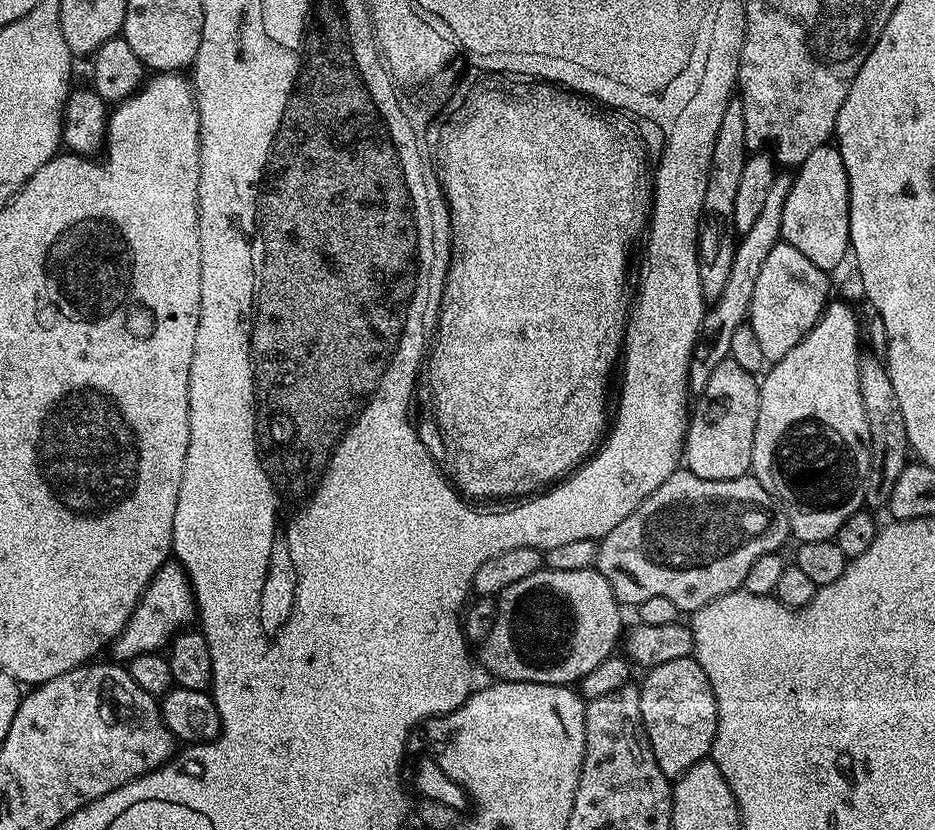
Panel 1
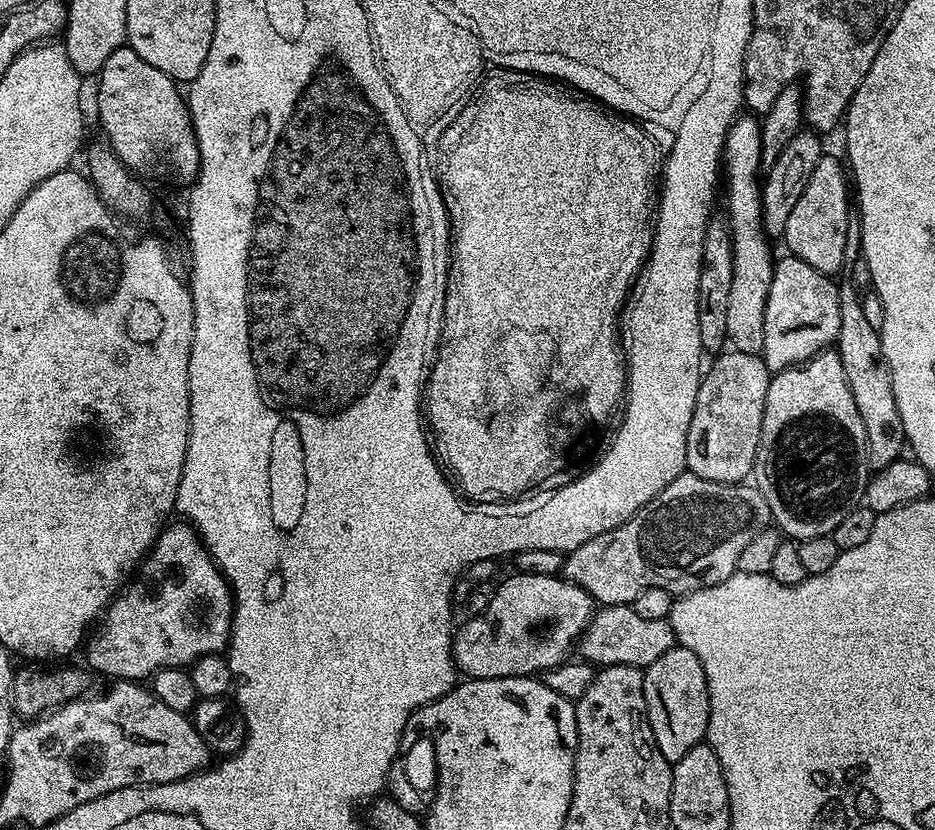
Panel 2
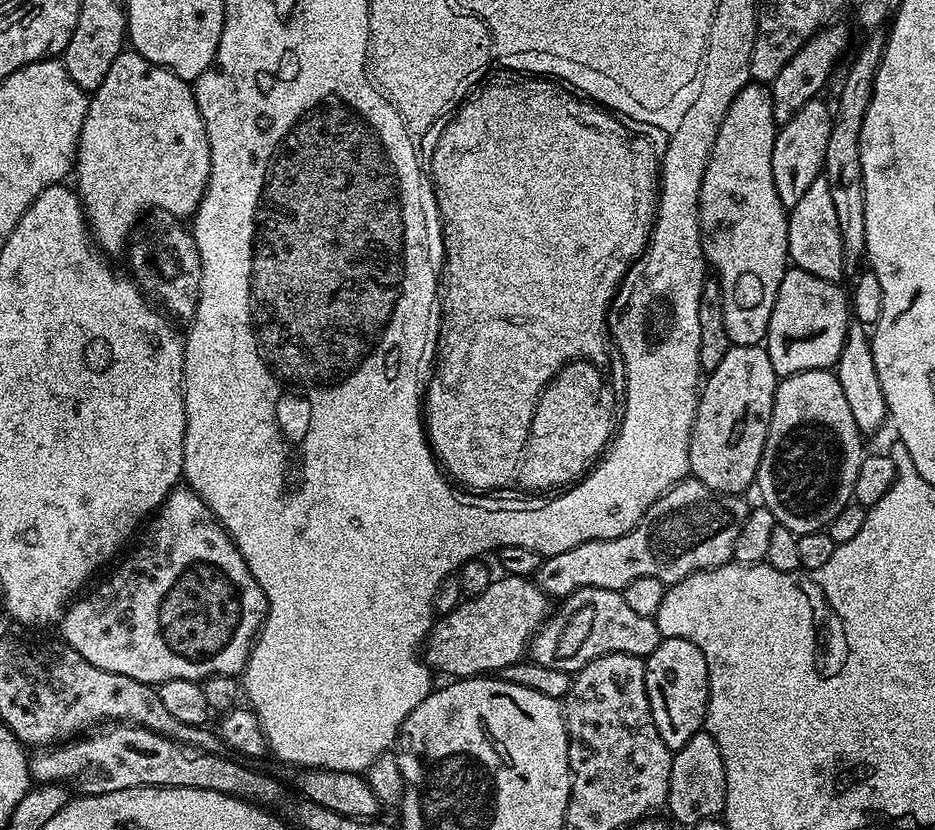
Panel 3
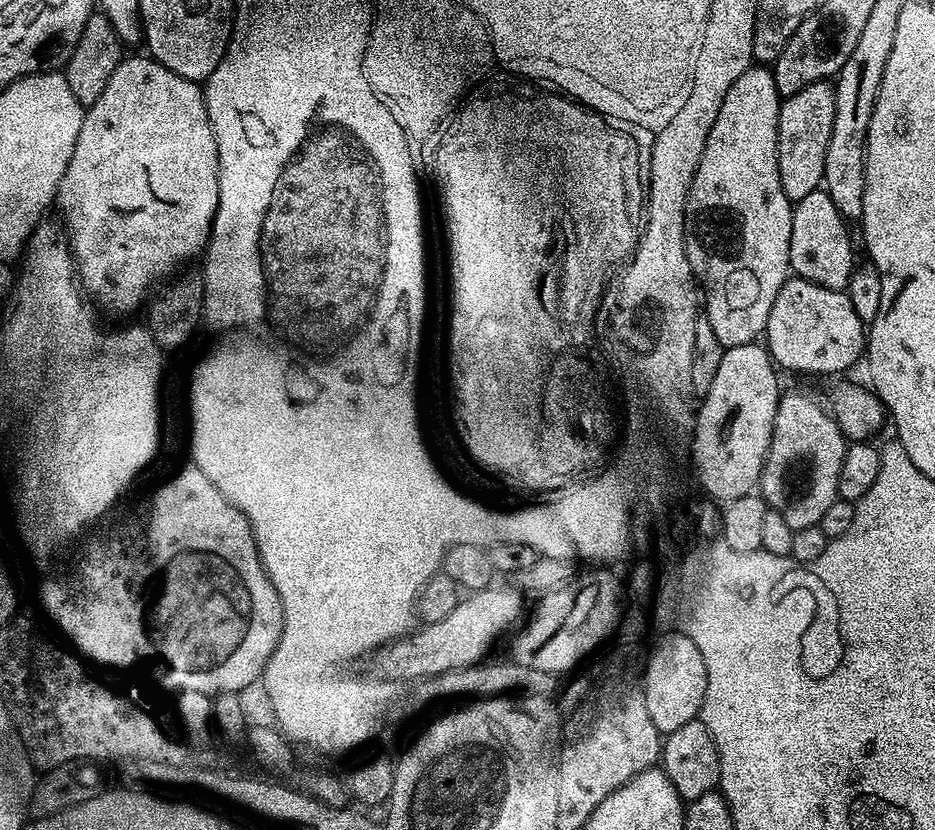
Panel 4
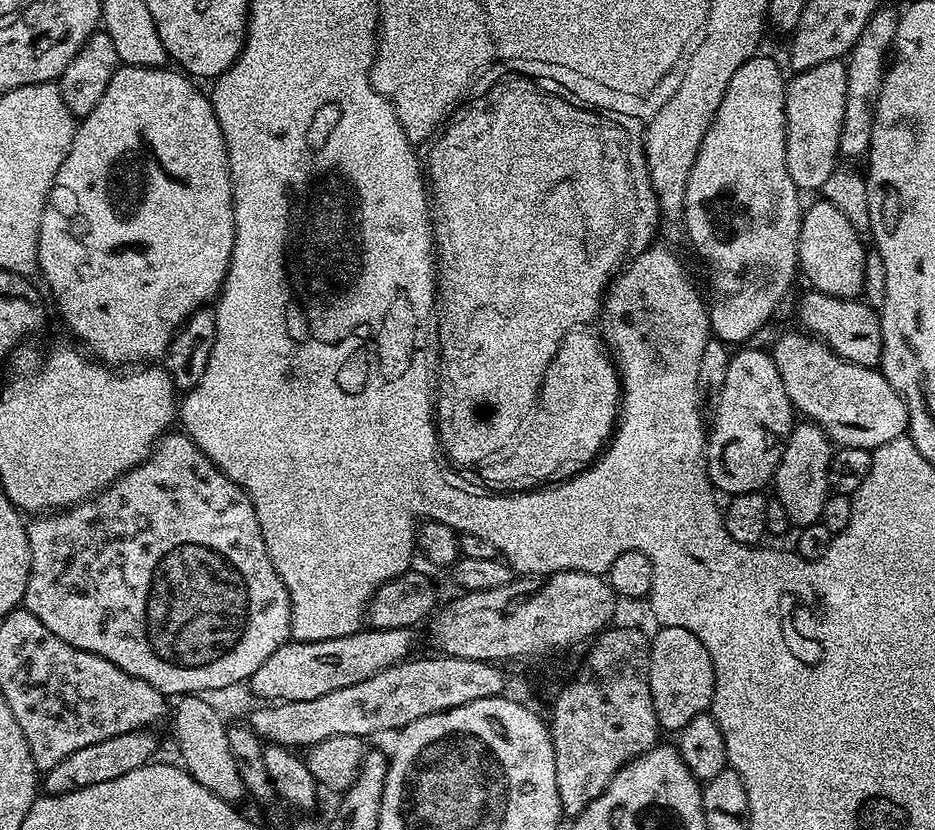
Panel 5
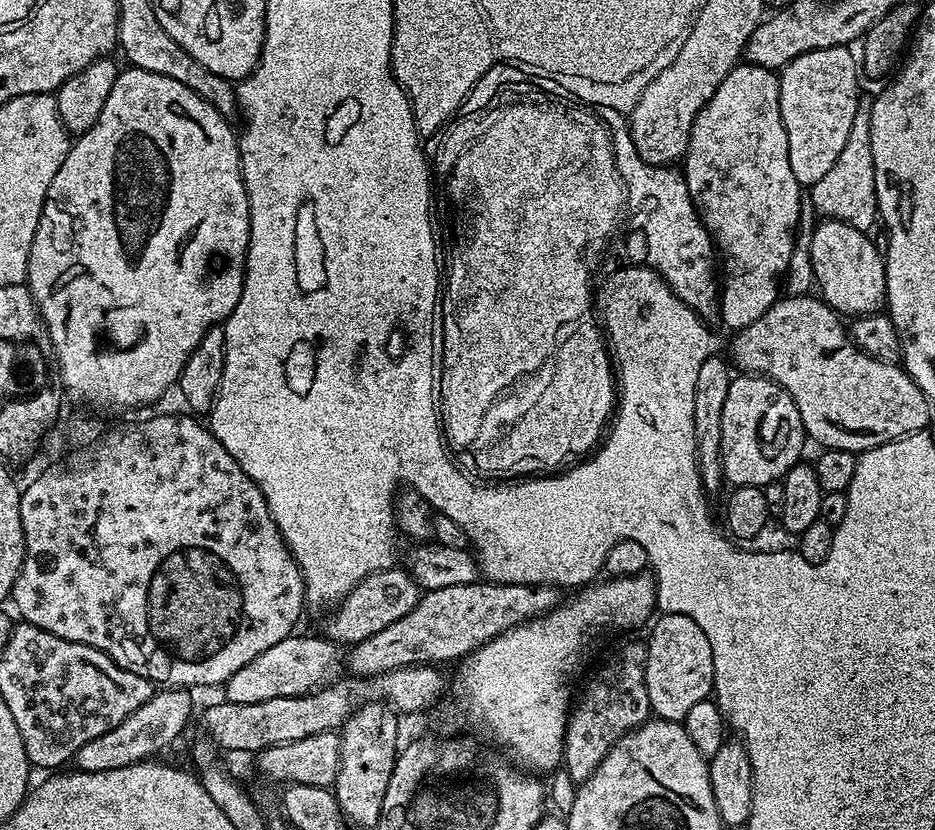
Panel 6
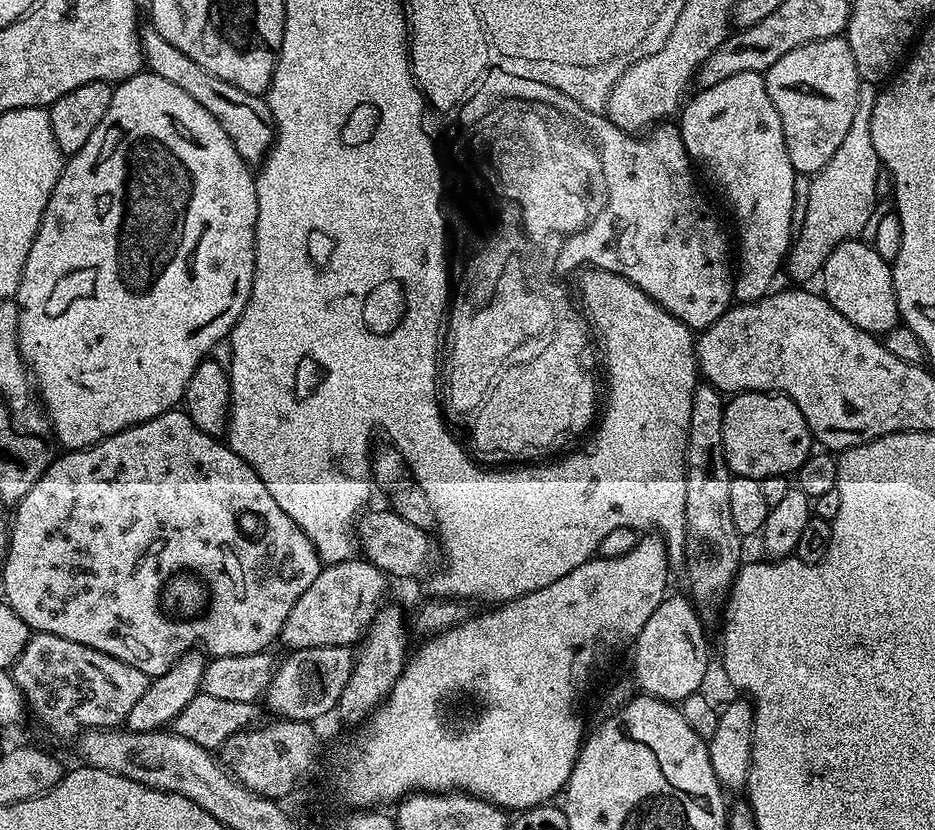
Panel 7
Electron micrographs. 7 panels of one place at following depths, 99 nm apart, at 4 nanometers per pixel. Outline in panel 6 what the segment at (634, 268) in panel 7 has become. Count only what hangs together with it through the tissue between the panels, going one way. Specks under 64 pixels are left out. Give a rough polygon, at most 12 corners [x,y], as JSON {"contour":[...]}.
{"contour":[[612,124],[625,187],[654,194],[624,240],[709,326],[720,324],[712,234],[683,171],[648,164]]}

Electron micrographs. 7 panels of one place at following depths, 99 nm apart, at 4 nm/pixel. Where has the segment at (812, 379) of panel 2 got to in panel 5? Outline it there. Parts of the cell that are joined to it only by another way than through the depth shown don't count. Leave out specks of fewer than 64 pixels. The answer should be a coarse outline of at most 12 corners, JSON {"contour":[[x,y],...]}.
{"contour":[[817,424],[788,437],[774,494],[792,526],[815,524],[834,451]]}

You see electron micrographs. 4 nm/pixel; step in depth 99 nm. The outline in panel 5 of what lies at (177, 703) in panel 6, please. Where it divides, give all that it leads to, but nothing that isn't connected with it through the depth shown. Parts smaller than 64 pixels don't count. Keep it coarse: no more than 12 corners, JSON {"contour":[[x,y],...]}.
{"contour":[[152,730],[74,750],[47,769],[42,788],[57,796],[122,778],[156,752]]}

